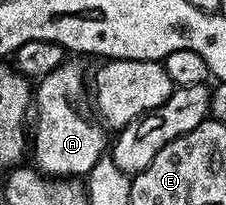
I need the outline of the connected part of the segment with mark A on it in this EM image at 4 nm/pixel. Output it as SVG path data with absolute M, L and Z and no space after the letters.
M63 64L57 70L45 75L41 79L42 82L36 86L36 93L33 95L32 102L38 106L38 130L42 134L46 134L46 138L42 138L38 143L33 143L32 154L34 150L34 158L38 161L38 166L43 175L46 176L86 176L89 175L92 167L96 165L99 158L103 157L105 148L108 146L108 138L106 142L107 131L101 125L93 126L86 118L81 118L74 111L74 106L70 103L70 85L73 84L74 78L70 75L69 65Z

